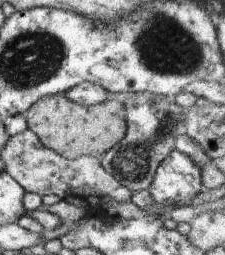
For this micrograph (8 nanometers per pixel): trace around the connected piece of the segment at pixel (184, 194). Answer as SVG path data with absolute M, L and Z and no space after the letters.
M176 148L159 164L149 186L155 202L164 205L188 204L202 190L201 168Z

